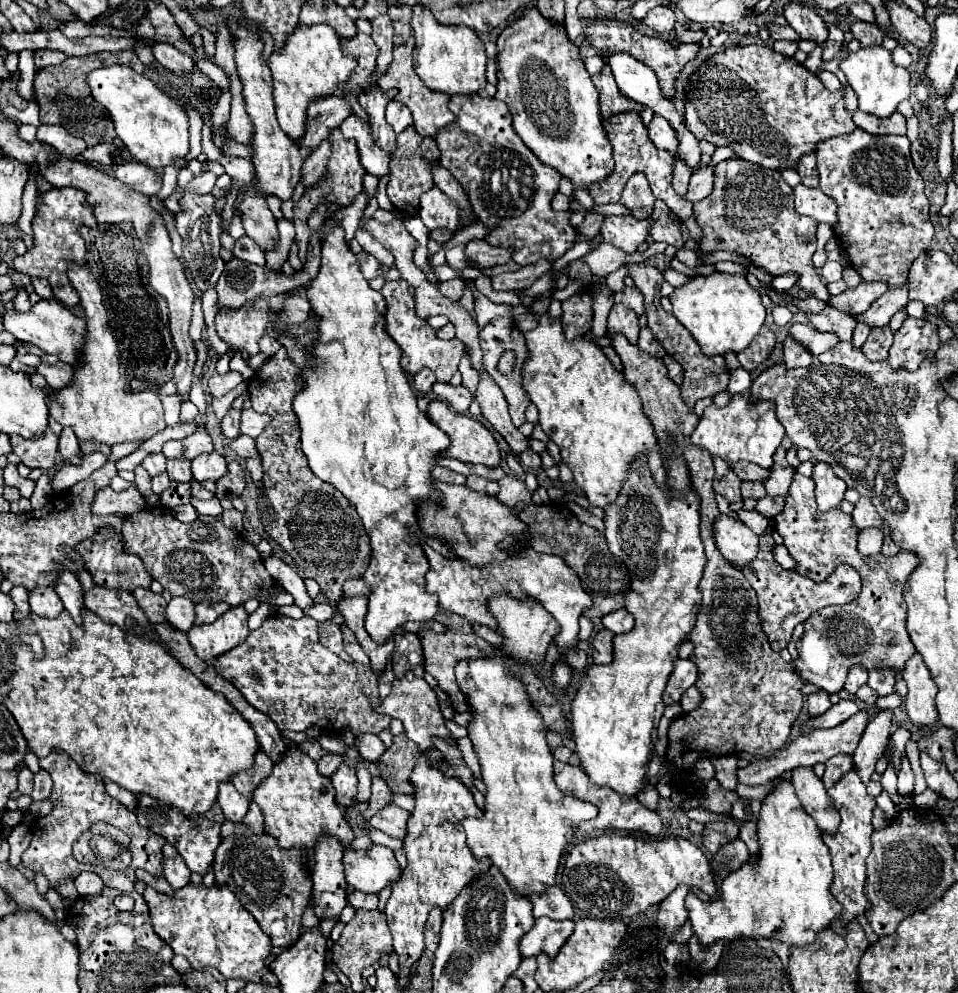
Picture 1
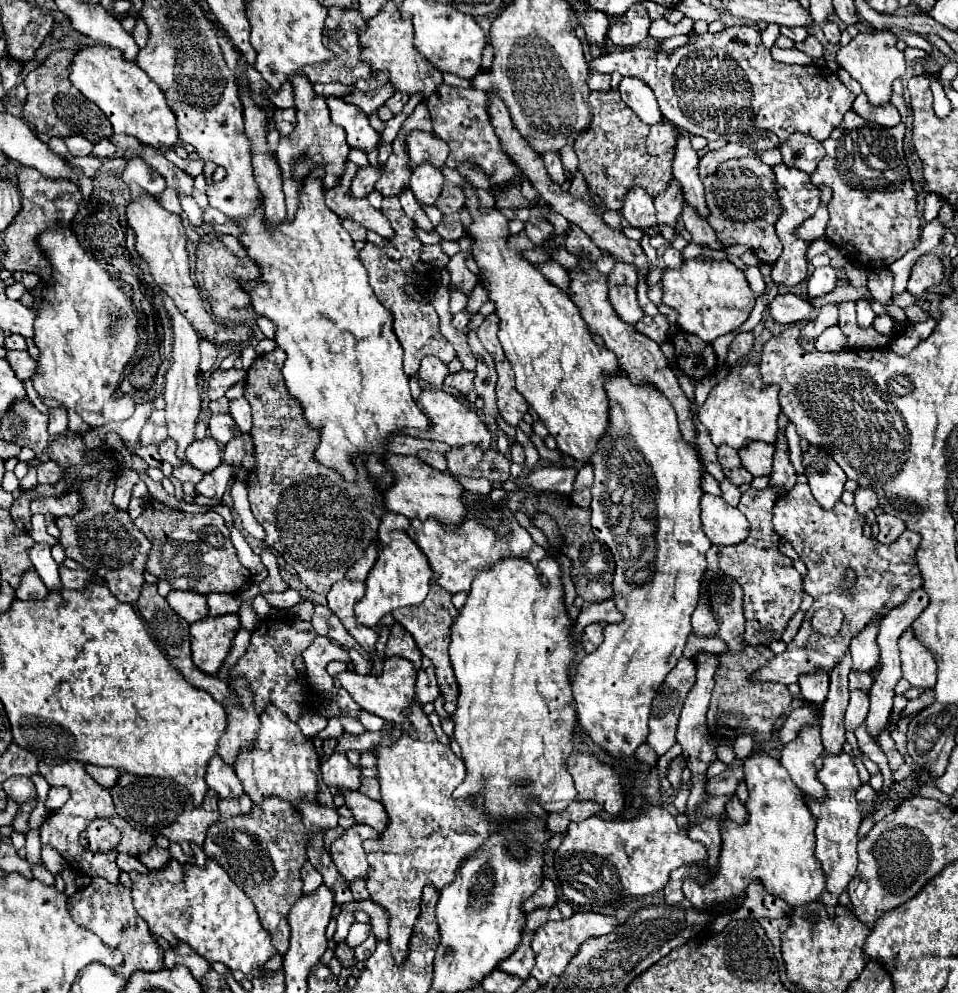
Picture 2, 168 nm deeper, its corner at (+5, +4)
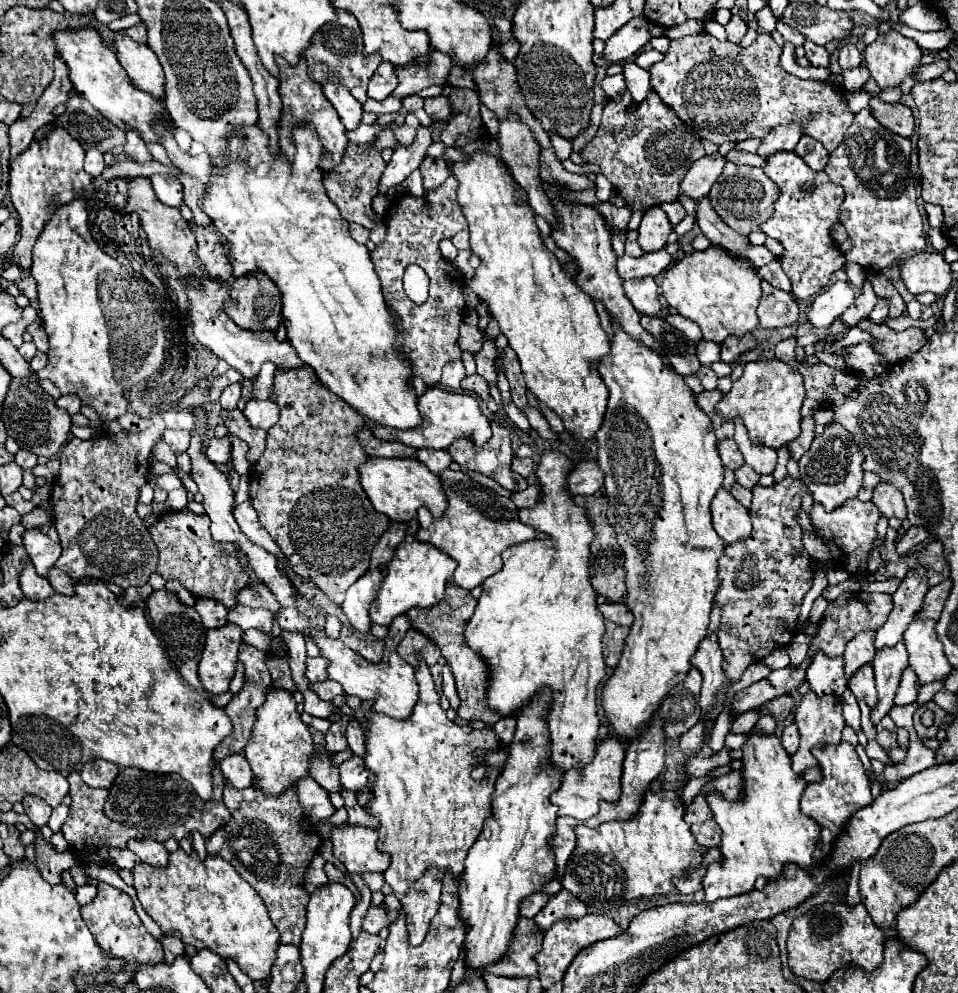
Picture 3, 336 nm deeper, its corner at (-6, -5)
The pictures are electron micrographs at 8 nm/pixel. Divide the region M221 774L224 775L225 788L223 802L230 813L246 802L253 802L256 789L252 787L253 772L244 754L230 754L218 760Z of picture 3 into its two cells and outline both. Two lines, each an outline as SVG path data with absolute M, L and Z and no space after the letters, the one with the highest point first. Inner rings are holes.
M243 753L230 754L228 757L220 758L218 763L225 781L233 785L233 789L247 789L247 786L252 785L253 772Z
M225 781L225 788L223 790L223 802L228 808L230 813L234 812L234 810L239 809L239 806L246 802L253 802L256 798L256 789L252 787L252 785L247 786L247 789L233 789L233 785L231 785L228 781Z

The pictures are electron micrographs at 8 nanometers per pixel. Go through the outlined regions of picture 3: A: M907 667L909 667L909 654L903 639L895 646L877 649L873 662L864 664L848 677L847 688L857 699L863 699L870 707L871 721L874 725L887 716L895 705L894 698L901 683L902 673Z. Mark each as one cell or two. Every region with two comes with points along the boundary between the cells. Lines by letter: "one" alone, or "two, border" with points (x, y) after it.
A: two, border (871, 663), (876, 690), (876, 704), (872, 709)

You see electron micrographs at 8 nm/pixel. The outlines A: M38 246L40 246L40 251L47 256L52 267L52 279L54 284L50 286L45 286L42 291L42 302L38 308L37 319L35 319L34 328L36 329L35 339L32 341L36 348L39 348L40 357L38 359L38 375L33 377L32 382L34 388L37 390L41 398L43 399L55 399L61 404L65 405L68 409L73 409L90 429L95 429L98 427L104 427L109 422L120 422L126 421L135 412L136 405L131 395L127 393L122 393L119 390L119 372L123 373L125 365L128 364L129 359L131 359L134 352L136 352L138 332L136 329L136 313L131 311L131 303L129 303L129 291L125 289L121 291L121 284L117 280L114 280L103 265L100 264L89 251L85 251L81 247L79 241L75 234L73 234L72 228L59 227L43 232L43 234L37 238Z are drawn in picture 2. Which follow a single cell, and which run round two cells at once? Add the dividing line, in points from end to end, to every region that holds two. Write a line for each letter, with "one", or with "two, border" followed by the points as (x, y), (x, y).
A: one

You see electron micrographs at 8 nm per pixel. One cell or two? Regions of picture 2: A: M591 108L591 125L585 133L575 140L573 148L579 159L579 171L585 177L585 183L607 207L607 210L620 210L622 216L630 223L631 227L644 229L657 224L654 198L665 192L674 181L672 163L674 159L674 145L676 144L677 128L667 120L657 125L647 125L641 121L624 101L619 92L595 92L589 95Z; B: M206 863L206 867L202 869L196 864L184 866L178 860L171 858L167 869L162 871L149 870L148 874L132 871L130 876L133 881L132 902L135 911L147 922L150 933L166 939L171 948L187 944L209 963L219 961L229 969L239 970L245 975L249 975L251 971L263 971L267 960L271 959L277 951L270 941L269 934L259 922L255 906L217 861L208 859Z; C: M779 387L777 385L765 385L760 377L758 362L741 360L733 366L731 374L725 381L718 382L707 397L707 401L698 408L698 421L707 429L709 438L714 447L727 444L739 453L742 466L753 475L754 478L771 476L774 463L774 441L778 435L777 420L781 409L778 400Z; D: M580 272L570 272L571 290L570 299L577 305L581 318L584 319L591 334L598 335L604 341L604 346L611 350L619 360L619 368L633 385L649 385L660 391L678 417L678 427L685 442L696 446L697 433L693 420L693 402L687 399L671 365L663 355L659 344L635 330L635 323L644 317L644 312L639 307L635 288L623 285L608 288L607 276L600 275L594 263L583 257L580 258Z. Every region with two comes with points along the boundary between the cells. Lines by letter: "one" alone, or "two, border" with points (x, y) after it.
A: two, border (653, 198), (641, 187), (632, 187), (624, 195), (621, 209)
B: one
C: two, border (773, 444), (762, 440), (754, 440), (737, 451)
D: two, border (609, 288), (607, 297), (612, 309), (620, 320), (633, 326)

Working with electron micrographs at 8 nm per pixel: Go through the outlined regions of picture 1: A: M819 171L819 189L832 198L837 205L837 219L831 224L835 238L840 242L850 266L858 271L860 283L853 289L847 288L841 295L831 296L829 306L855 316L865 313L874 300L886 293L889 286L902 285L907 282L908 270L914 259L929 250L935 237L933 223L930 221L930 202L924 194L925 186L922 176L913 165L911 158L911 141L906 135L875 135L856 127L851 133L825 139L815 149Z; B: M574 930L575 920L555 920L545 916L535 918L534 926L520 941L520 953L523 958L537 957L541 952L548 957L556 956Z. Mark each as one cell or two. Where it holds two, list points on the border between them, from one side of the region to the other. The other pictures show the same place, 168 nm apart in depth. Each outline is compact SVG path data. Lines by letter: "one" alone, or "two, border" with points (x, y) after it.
A: two, border (861, 280), (879, 280), (889, 285)
B: one

